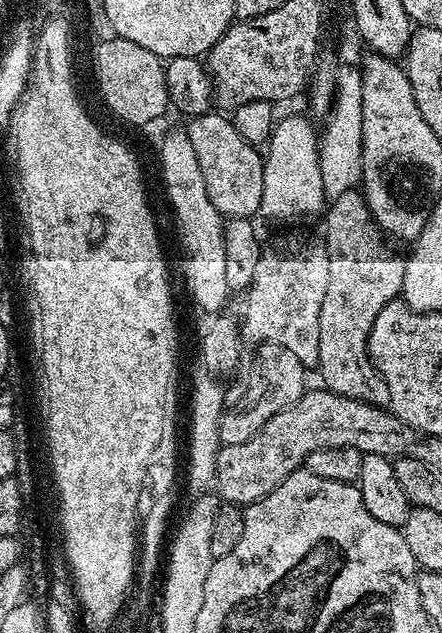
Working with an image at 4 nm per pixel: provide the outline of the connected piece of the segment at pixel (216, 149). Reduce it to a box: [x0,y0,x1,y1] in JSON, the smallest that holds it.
[184,110,264,217]

